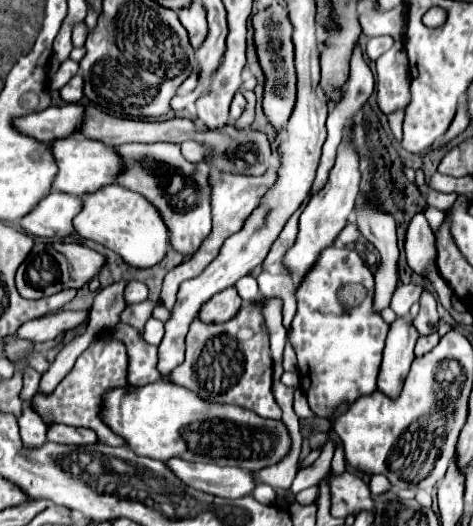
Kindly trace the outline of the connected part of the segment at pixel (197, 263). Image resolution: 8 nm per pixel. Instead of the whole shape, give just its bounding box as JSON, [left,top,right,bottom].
[161,169,261,309]

